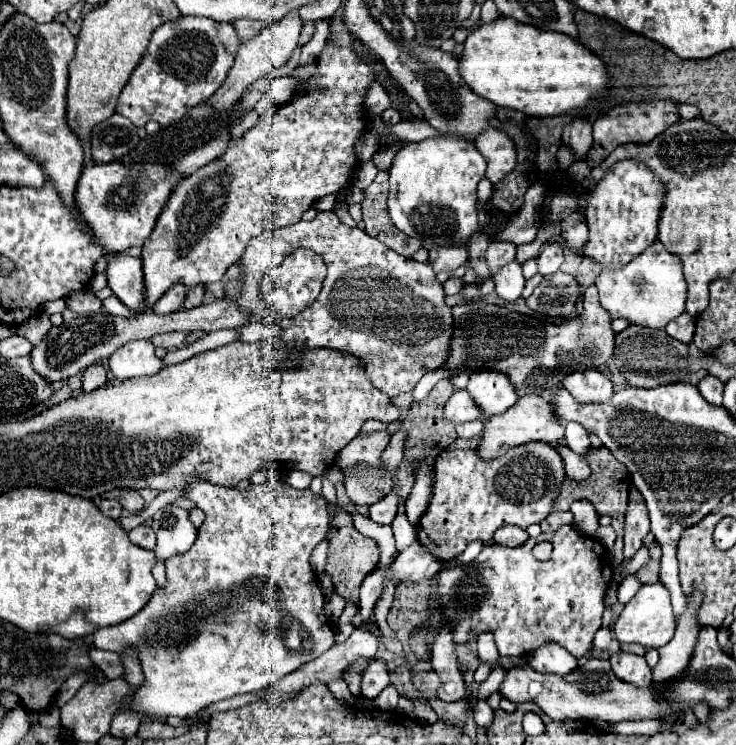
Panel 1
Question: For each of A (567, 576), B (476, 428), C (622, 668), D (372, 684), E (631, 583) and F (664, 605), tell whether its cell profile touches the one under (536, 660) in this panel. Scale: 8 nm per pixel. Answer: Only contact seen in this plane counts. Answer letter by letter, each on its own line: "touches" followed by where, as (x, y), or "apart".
A: touches (558, 647)
B: apart
C: apart
D: apart
E: apart
F: apart

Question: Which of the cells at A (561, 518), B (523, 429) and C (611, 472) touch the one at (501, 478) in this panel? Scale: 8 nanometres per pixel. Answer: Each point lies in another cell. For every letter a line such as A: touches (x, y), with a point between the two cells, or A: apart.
A: touches (546, 516)
B: touches (513, 446)
C: touches (558, 492)

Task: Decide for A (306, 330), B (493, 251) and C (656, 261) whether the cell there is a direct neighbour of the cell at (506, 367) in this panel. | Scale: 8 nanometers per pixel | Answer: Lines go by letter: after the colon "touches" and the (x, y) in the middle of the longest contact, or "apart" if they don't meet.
A: touches (450, 337)
B: apart
C: touches (601, 304)

